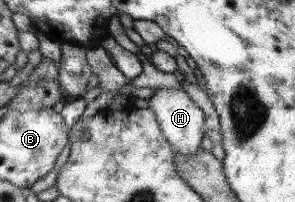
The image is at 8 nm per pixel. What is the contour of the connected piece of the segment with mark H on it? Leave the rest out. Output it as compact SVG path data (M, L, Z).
M152 88L153 94L146 99L156 122L171 150L182 157L190 157L199 152L204 137L204 113L183 89Z

